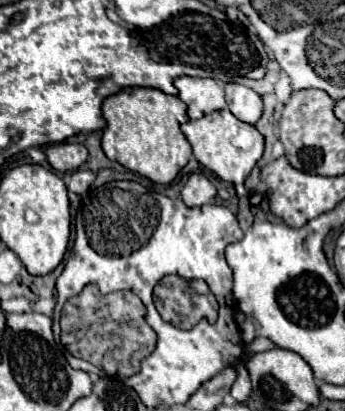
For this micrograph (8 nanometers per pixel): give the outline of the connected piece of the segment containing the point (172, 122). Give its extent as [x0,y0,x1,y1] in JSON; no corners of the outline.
[101,88,191,184]

